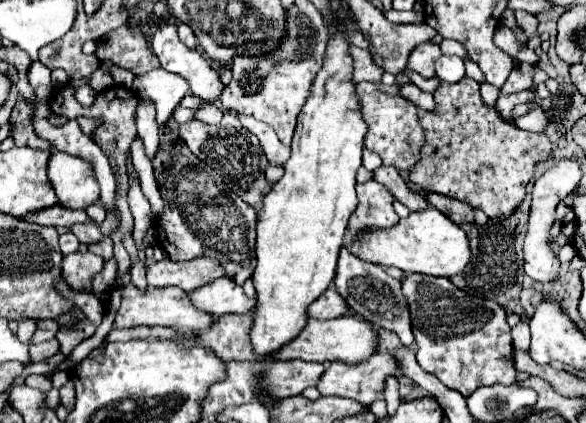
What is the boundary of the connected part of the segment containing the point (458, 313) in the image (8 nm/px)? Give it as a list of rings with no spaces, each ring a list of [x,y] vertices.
[[[411,274],[403,280],[403,292],[409,300],[413,334],[417,344],[417,362],[419,366],[437,376],[447,388],[461,392],[465,398],[473,394],[481,386],[489,384],[513,384],[515,368],[513,368],[513,344],[511,344],[511,328],[505,320],[505,310],[499,308],[493,300],[473,298],[453,286],[447,278],[435,278],[425,274]]]

